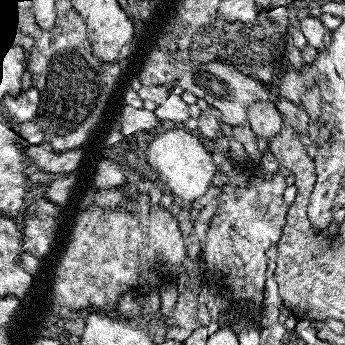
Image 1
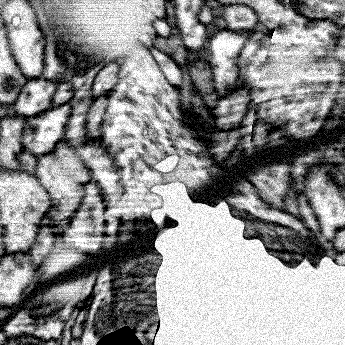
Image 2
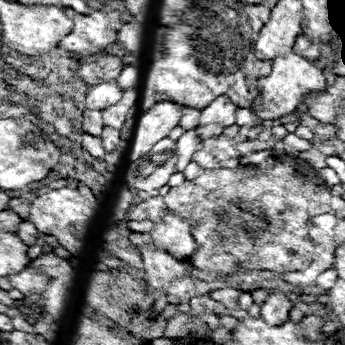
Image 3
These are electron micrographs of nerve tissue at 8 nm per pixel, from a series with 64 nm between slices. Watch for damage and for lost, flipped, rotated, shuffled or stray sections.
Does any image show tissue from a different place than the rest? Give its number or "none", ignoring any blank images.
2

